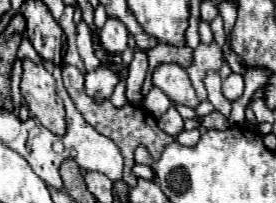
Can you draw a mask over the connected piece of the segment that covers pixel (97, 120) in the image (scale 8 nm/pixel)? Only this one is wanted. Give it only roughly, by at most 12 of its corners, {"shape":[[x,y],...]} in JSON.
{"shape":[[63,66],[65,88],[83,118],[123,152],[123,180],[137,184],[133,152],[157,160],[173,136],[141,106],[95,104],[83,74]]}

